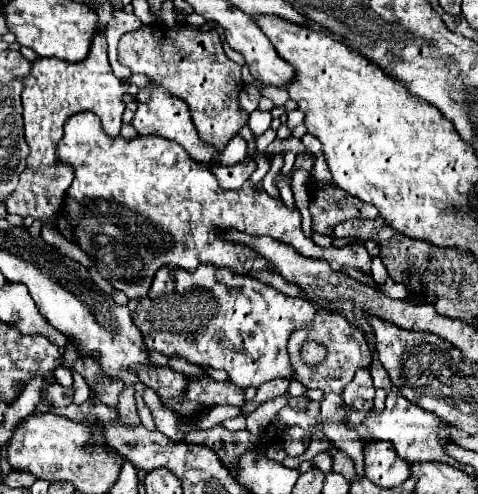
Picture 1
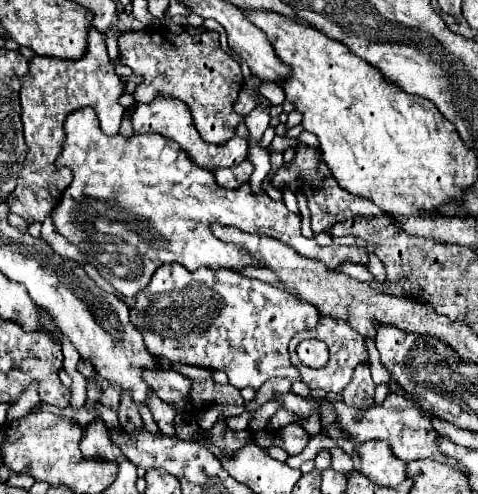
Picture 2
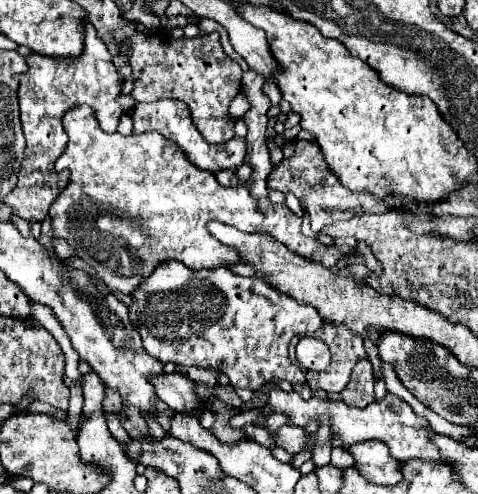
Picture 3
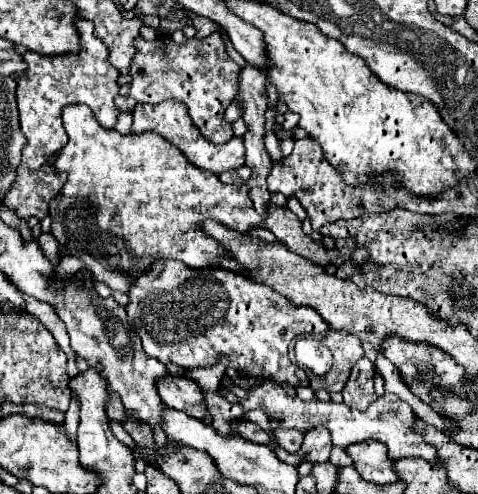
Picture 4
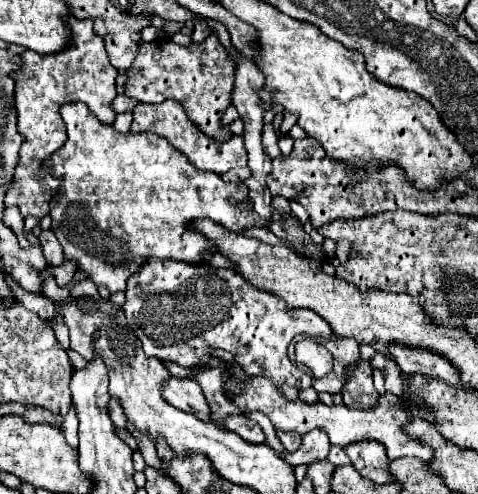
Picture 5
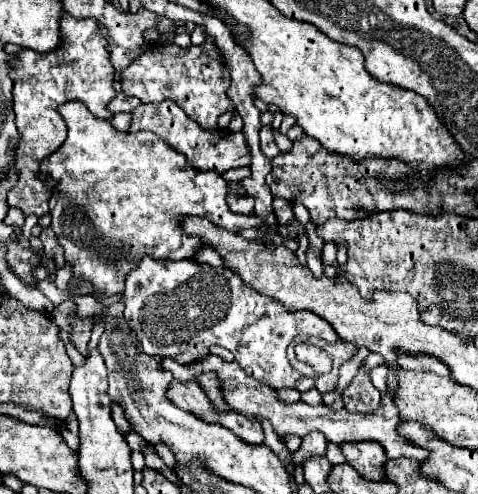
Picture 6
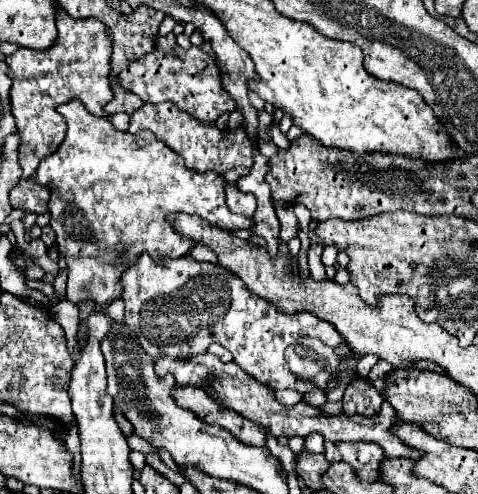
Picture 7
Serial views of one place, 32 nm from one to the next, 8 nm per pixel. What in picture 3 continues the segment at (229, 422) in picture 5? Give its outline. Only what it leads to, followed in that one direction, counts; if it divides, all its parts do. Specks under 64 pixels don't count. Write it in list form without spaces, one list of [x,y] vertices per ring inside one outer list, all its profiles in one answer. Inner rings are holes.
[[[246,424],[246,426],[242,426],[240,430],[246,434],[248,440],[254,440],[254,442],[258,442],[258,444],[264,444],[266,448],[272,448],[272,446],[274,446],[274,436],[272,436],[266,428],[262,428],[262,426],[258,426],[258,424]]]

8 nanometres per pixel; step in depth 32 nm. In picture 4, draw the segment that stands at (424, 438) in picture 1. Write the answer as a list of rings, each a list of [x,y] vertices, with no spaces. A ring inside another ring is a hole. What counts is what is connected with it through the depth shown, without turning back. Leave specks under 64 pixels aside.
[[[256,380],[256,384],[246,390],[248,390],[248,396],[244,400],[240,400],[240,406],[244,408],[244,412],[260,408],[264,414],[268,414],[272,420],[276,420],[278,426],[296,428],[300,432],[308,432],[310,428],[316,428],[316,426],[326,426],[330,430],[334,446],[346,448],[348,444],[356,444],[356,442],[364,442],[364,440],[378,440],[378,442],[386,444],[388,456],[392,456],[392,460],[410,458],[410,456],[418,456],[428,462],[436,460],[436,450],[430,444],[426,444],[420,434],[416,434],[412,430],[412,426],[416,422],[416,416],[412,416],[412,408],[406,402],[402,402],[396,394],[386,392],[382,398],[378,398],[374,404],[370,404],[368,410],[360,412],[360,410],[348,408],[346,404],[320,402],[320,400],[302,402],[298,396],[290,398],[282,390],[282,386],[278,386],[272,380]]]

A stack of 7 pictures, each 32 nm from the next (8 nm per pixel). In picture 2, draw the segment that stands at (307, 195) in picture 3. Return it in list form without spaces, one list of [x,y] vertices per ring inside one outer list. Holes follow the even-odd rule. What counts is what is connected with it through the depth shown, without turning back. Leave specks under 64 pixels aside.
[[[300,142],[298,148],[296,148],[296,156],[290,162],[290,166],[282,164],[278,168],[278,172],[272,176],[272,186],[274,188],[278,188],[278,190],[288,188],[294,194],[304,194],[306,196],[308,208],[310,208],[310,214],[312,214],[314,234],[320,234],[320,232],[328,230],[334,222],[340,222],[340,220],[348,220],[348,218],[354,218],[354,216],[378,216],[378,214],[382,214],[382,208],[378,208],[370,198],[348,194],[348,190],[344,190],[336,182],[336,178],[322,176],[318,172],[320,162],[322,162],[322,154],[316,148]]]

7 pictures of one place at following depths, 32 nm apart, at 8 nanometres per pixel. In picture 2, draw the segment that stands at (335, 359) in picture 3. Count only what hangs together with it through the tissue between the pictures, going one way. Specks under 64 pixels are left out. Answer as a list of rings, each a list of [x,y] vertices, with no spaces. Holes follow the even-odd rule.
[[[320,318],[320,324],[316,326],[316,330],[312,332],[300,332],[292,338],[290,342],[290,352],[292,352],[292,364],[300,368],[300,374],[302,374],[302,380],[310,386],[310,388],[322,388],[326,392],[342,392],[346,388],[346,384],[350,382],[352,378],[352,372],[354,368],[360,364],[360,362],[368,362],[368,352],[364,348],[364,338],[354,332],[346,322],[342,320],[332,320],[332,318]],[[304,338],[316,338],[316,340],[322,340],[328,344],[329,360],[326,364],[326,368],[320,368],[320,370],[314,370],[314,368],[306,368],[300,364],[298,356],[296,356],[296,346],[300,344],[300,340]]]

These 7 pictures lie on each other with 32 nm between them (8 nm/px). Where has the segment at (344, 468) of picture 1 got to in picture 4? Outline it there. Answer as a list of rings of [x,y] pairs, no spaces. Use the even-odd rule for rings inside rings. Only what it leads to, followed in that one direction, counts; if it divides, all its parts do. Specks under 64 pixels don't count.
[[[332,448],[332,452],[330,452],[330,462],[332,464],[336,464],[338,468],[340,466],[348,466],[348,464],[352,464],[352,458],[350,456],[346,456],[346,450],[344,448]]]

